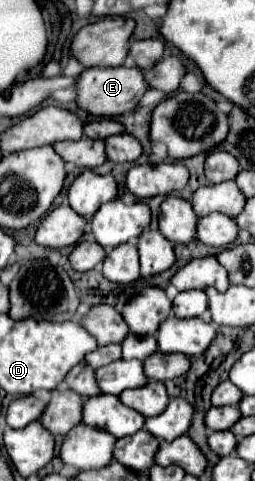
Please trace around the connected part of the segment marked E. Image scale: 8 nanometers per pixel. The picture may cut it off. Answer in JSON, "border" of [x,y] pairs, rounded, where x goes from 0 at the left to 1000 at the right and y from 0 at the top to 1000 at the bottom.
{"border":[[[361,139],[298,160],[298,218],[353,239],[447,243],[525,227],[573,185],[565,156],[541,139]]]}

